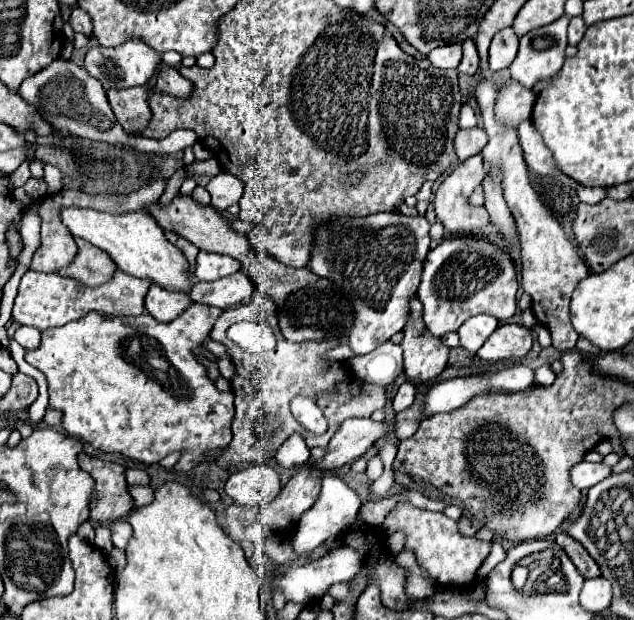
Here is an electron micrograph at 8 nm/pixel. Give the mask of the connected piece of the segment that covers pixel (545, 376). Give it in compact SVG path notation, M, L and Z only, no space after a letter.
M543 365L543 367L539 367L539 369L535 371L535 383L537 383L537 385L549 387L553 381L555 381L555 373L551 371L549 365Z

